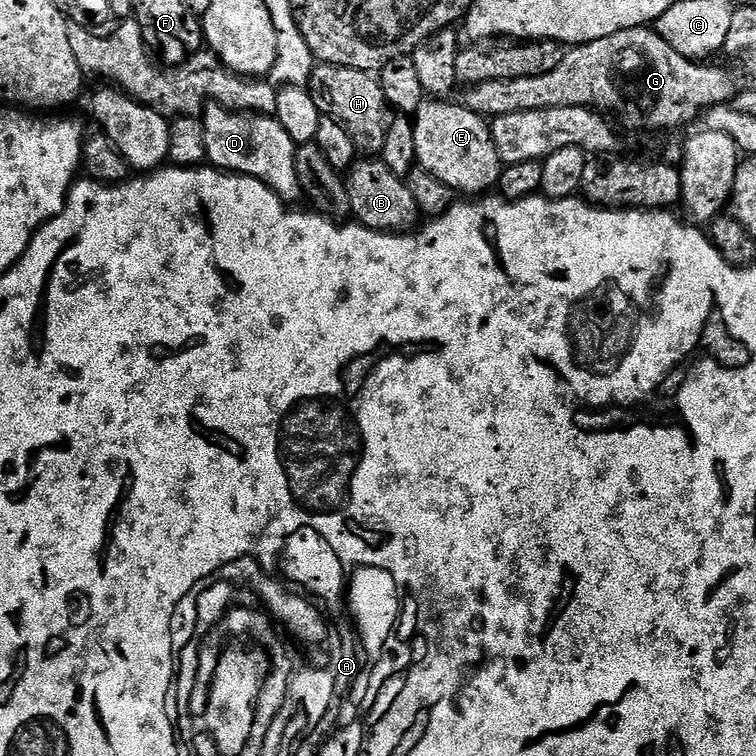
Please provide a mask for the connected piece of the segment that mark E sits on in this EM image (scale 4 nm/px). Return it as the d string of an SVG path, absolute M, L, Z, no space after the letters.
M425 98L414 115L414 148L417 165L434 174L438 182L446 182L446 186L450 186L453 193L467 194L472 198L491 193L499 185L500 173L506 166L500 161L498 146L494 146L489 121L474 110L464 107L463 103L448 103L452 102L445 102L440 98Z

